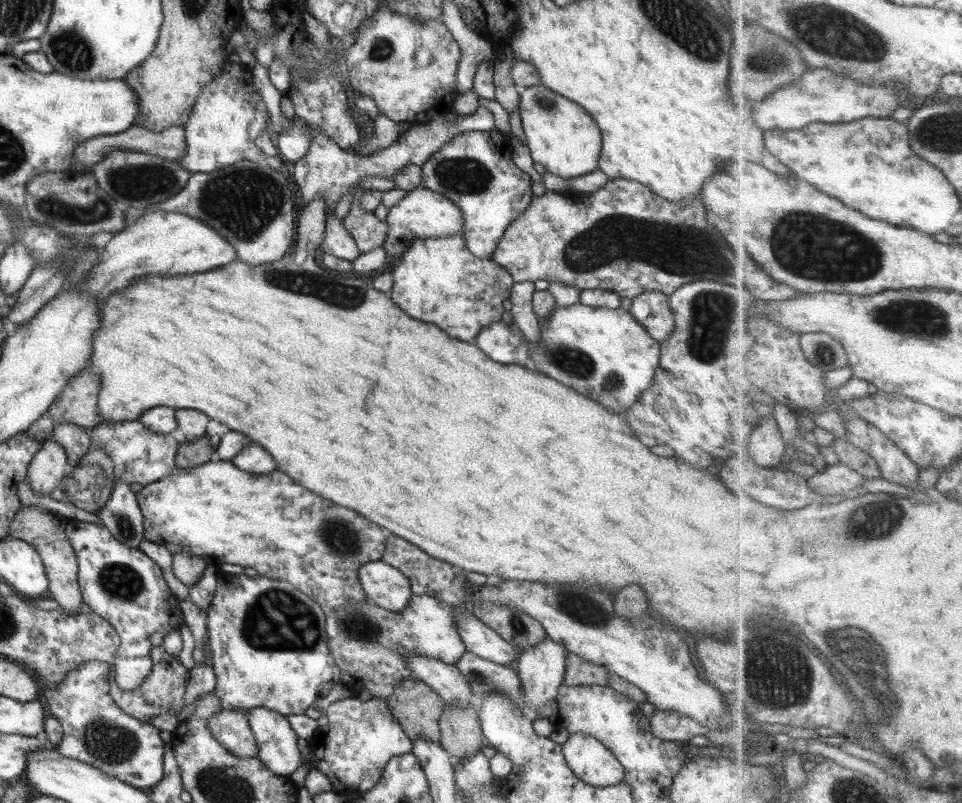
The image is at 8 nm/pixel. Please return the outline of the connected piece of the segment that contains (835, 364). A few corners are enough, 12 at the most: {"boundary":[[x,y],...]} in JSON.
{"boundary":[[804,333],[808,360],[826,372],[850,365],[829,333]]}

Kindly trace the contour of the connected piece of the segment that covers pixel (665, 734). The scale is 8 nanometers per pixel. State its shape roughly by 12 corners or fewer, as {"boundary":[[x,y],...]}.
{"boundary":[[657,710],[650,729],[674,742],[711,735],[709,728],[676,712]]}

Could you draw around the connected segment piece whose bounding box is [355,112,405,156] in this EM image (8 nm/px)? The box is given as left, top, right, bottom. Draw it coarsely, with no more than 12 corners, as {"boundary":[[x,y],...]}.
{"boundary":[[382,112],[373,121],[372,138],[356,150],[368,156],[392,146],[405,132]]}

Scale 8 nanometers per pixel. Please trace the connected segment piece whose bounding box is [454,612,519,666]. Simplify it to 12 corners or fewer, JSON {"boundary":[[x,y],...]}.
{"boundary":[[454,612],[466,650],[502,666],[519,651],[474,615]]}

